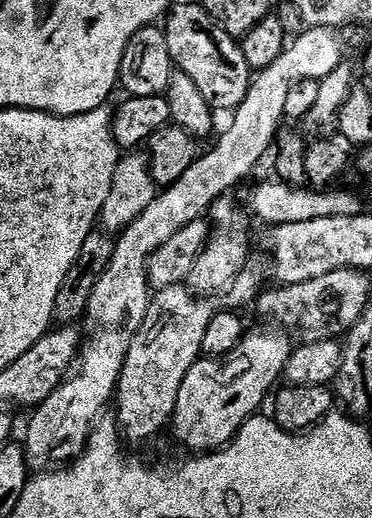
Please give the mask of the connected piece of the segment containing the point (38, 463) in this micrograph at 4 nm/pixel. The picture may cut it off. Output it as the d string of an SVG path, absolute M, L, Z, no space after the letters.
M309 27L286 46L275 65L256 72L243 105L232 116L233 124L222 133L217 147L198 157L175 185L164 188L151 205L139 213L136 221L120 232L111 265L104 267L100 272L101 280L91 287L89 313L83 319L87 334L75 370L44 404L32 412L33 420L25 431L25 456L34 472L68 464L85 452L93 428L102 418L101 410L114 402L127 349L131 349L131 341L139 325L143 325L143 317L147 317L151 298L150 257L167 245L179 229L202 218L218 199L228 196L232 187L239 186L260 165L268 151L270 154L287 119L285 110L291 89L305 80L320 81L327 73L342 66L341 39L337 35L340 34L331 27Z

